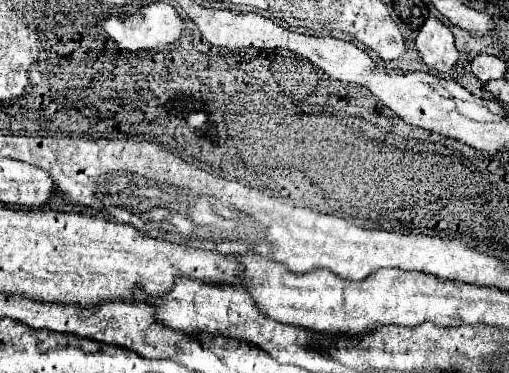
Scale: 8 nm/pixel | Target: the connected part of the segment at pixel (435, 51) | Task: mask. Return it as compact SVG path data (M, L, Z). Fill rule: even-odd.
M430 16L420 28L416 36L416 50L424 64L438 72L450 70L458 60L458 50L450 28L434 16Z

